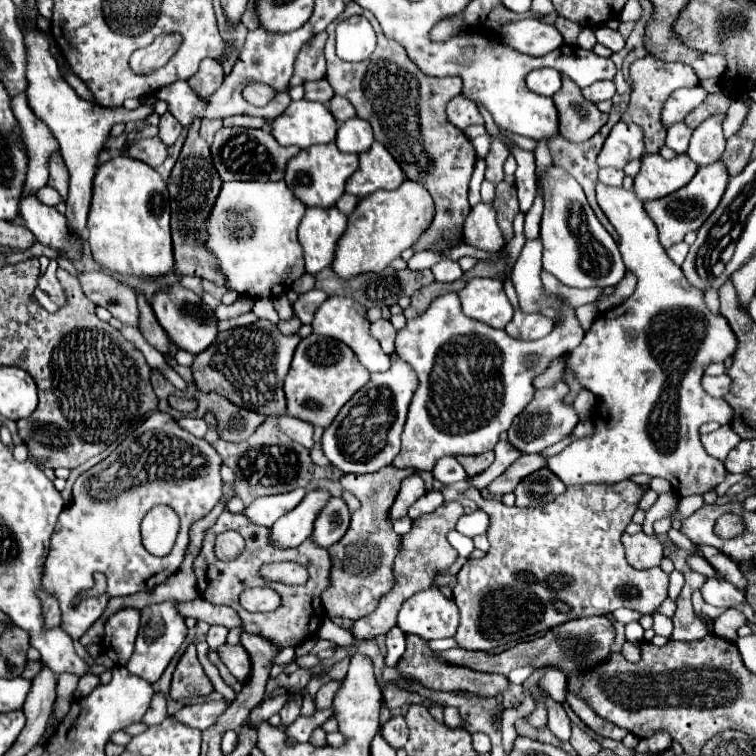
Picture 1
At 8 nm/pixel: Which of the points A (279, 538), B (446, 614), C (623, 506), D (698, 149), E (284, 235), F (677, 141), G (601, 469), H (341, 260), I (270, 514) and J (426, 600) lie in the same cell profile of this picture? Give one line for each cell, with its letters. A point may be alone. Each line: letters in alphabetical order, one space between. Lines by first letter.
A
B J
C
D
E
F
G
H
I

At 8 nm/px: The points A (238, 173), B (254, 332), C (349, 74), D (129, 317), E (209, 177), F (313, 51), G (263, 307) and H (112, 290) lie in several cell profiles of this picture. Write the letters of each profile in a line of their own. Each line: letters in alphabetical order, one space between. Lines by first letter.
A
B
C
D H
E
F
G

